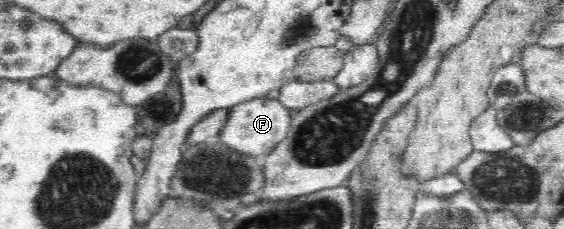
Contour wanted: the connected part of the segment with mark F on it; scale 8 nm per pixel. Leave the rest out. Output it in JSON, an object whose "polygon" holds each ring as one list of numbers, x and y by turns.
{"polygon":[[265,96,252,98,235,105,230,110,230,117,222,127,217,138,230,149,238,151,244,157,257,157,259,154,272,152,278,142,286,138,291,125,292,111,283,106,278,99]]}

